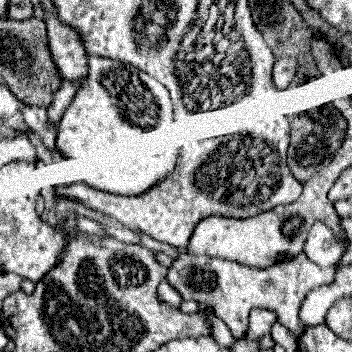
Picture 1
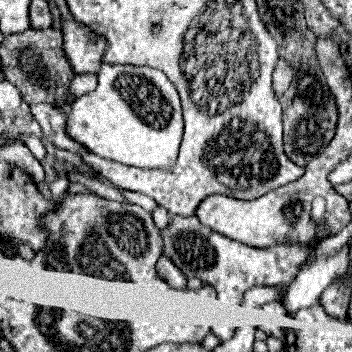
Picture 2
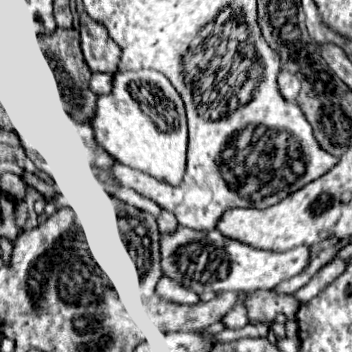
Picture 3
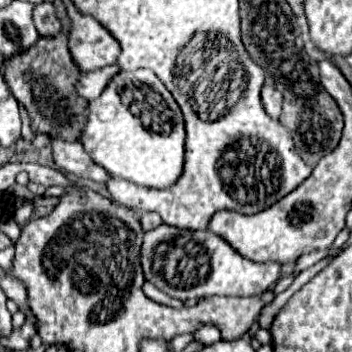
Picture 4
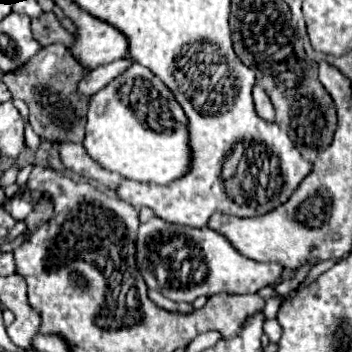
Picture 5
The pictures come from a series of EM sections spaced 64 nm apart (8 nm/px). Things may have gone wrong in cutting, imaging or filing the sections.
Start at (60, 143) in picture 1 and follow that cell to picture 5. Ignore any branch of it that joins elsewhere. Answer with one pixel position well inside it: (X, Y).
(112, 135)

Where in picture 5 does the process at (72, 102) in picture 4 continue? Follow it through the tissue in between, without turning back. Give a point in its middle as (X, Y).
(48, 87)

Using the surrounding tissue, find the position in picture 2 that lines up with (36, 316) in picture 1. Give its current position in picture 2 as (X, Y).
(29, 321)

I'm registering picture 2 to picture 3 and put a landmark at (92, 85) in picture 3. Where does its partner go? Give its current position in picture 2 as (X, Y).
(78, 82)

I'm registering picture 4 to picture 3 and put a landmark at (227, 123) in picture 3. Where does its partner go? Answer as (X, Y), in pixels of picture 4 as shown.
(221, 126)

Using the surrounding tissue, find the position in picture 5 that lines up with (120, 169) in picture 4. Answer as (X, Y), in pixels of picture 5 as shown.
(113, 167)

